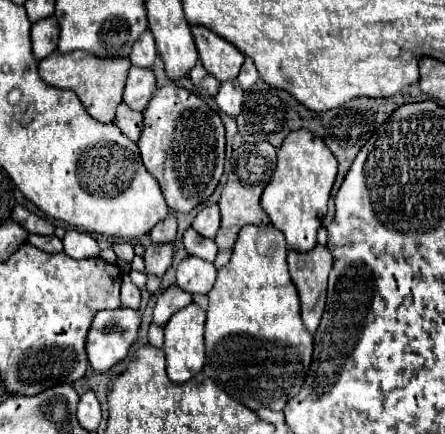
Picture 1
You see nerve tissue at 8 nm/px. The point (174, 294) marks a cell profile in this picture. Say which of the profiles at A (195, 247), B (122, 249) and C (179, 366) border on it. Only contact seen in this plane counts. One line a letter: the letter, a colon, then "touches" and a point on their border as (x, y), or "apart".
A: apart
B: apart
C: touches (175, 312)

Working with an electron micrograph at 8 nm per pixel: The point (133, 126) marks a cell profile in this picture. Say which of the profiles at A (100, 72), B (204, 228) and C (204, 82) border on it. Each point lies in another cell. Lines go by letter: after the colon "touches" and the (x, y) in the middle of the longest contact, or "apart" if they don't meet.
A: touches (116, 110)
B: apart
C: apart

